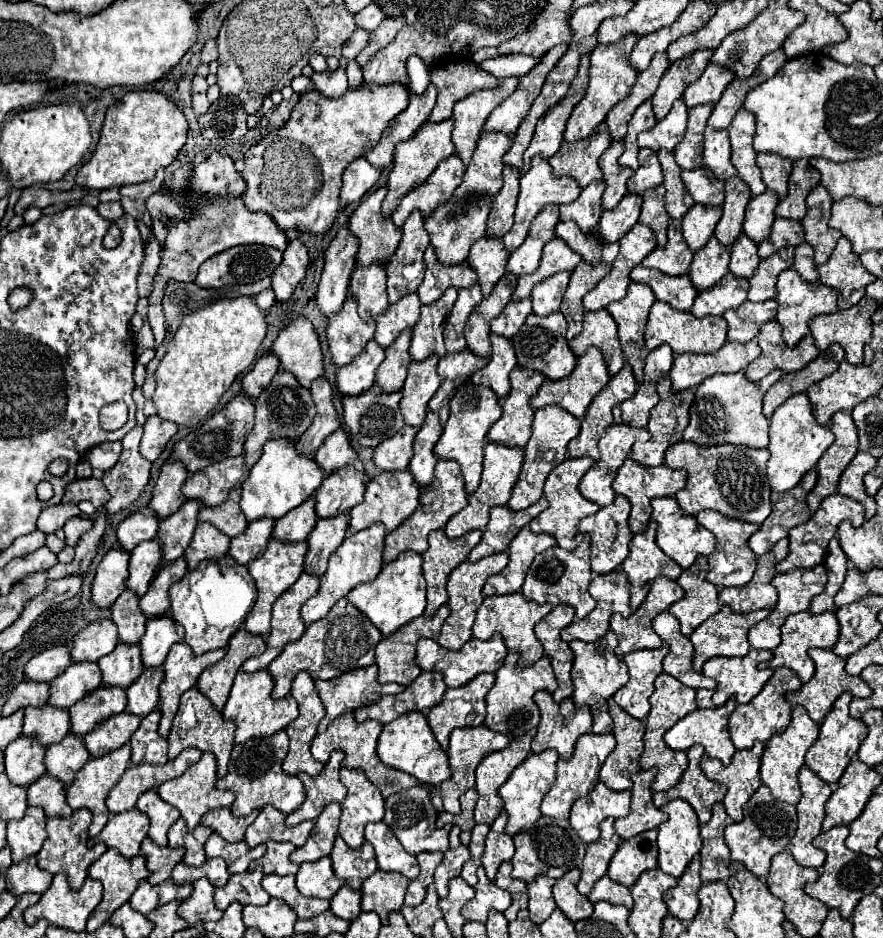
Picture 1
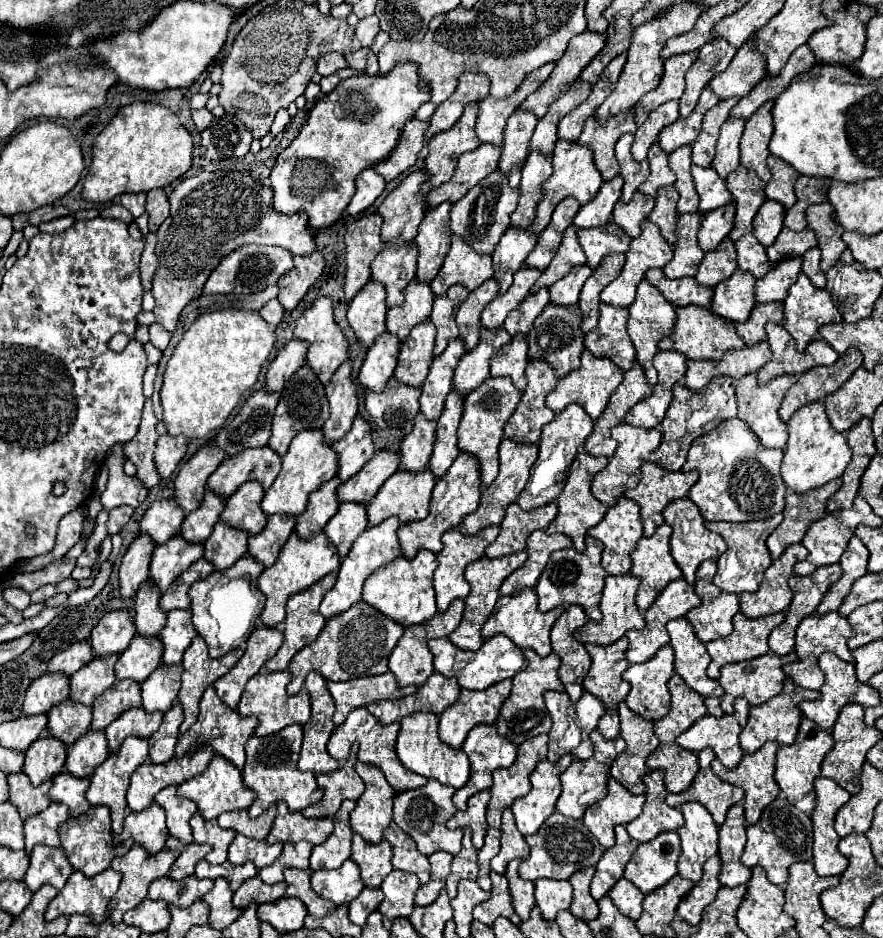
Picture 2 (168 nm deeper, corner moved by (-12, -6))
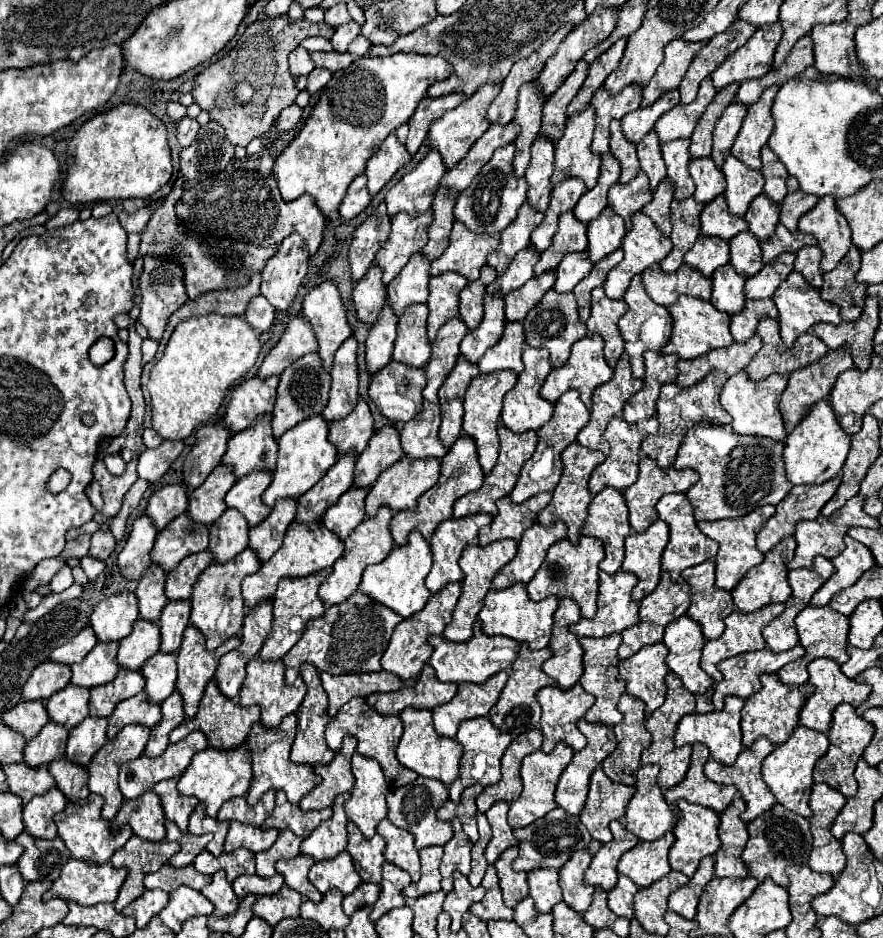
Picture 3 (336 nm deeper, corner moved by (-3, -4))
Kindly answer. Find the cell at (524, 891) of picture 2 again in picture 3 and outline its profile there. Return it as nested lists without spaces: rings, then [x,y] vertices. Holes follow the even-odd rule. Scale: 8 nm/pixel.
[[[509,848],[501,854],[501,858],[495,862],[499,886],[503,890],[503,902],[509,908],[515,908],[517,902],[529,896],[529,884],[527,884],[527,872],[515,872],[511,868],[513,858],[517,856],[517,848]]]

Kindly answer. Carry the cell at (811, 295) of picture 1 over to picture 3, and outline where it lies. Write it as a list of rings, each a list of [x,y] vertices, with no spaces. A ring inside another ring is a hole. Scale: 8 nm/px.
[[[791,272],[787,276],[787,280],[777,288],[773,302],[779,310],[779,326],[781,326],[781,338],[785,342],[785,346],[793,346],[793,342],[797,340],[797,336],[801,336],[803,332],[807,332],[813,324],[817,322],[831,322],[831,324],[839,324],[841,316],[839,316],[839,308],[835,304],[827,304],[821,300],[819,292],[807,284],[807,280],[799,274],[799,272]]]

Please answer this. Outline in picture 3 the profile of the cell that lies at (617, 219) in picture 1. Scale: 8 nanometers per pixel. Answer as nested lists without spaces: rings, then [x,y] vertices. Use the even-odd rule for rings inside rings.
[[[639,172],[631,182],[627,184],[615,184],[609,190],[609,208],[619,214],[625,222],[625,228],[631,228],[631,214],[639,212],[649,200],[651,200],[651,190],[647,186],[647,176]]]

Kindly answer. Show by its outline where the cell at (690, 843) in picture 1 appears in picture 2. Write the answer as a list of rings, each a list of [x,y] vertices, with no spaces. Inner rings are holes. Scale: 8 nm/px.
[[[700,802],[682,804],[684,826],[678,828],[682,842],[682,856],[678,860],[678,874],[692,882],[700,882],[704,862],[718,854],[718,826],[712,814]]]

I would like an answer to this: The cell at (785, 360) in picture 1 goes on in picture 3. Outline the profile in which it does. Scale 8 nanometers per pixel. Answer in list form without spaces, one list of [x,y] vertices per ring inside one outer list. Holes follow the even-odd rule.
[[[763,318],[763,320],[759,320],[757,332],[759,332],[759,336],[761,336],[761,340],[763,340],[763,348],[759,350],[759,354],[755,354],[755,358],[751,360],[751,364],[745,368],[745,372],[749,374],[751,380],[763,380],[763,378],[767,378],[769,374],[775,374],[775,372],[787,376],[787,374],[791,374],[791,372],[795,372],[795,370],[799,370],[799,368],[805,368],[805,366],[821,360],[821,358],[827,354],[827,346],[825,346],[817,336],[813,336],[813,334],[809,334],[809,332],[807,332],[807,334],[801,334],[793,348],[783,346],[781,336],[779,336],[779,324],[777,324],[777,320],[773,320],[773,318]]]

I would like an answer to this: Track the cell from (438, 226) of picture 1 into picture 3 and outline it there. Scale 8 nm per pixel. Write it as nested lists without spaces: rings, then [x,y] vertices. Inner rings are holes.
[[[513,144],[497,148],[493,158],[473,178],[473,184],[459,194],[453,214],[455,214],[455,220],[465,224],[467,230],[471,230],[475,234],[493,236],[497,232],[503,232],[507,228],[507,224],[511,224],[515,220],[517,210],[521,208],[521,204],[527,198],[527,182],[523,182],[523,178],[513,176],[513,170],[511,170],[513,154],[515,154]]]

